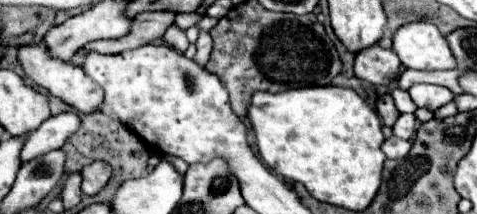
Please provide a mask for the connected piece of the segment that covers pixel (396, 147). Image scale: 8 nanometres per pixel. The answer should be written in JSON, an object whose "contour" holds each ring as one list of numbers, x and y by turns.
{"contour":[[390,136,384,144,382,144,382,150,388,158,404,158,412,148,412,142,410,140,402,140,398,136]]}

